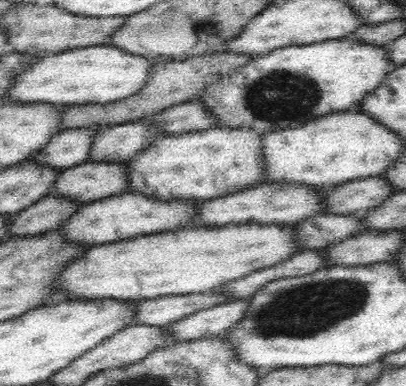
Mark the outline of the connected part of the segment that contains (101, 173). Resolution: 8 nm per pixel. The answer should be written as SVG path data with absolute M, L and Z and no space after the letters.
M86 162L62 170L52 195L72 202L89 203L108 196L118 196L128 190L128 172L120 162Z

